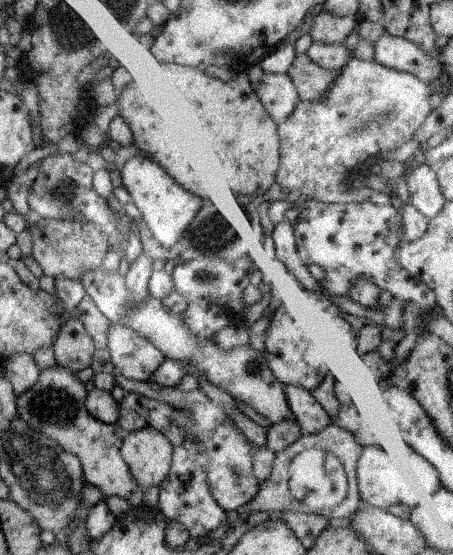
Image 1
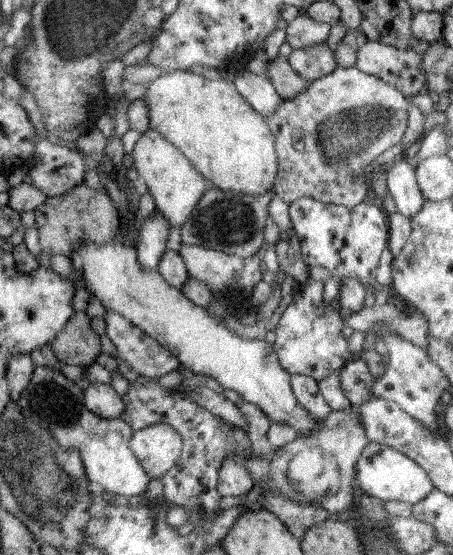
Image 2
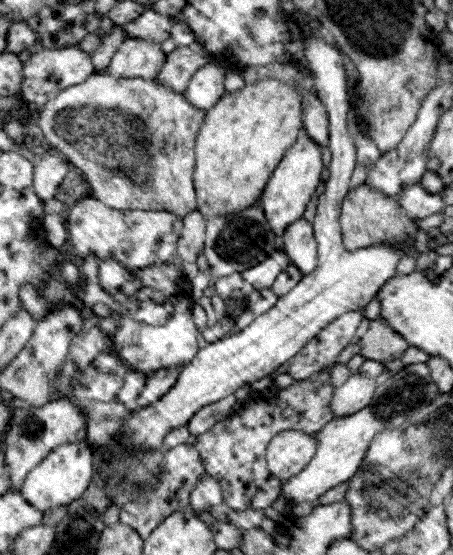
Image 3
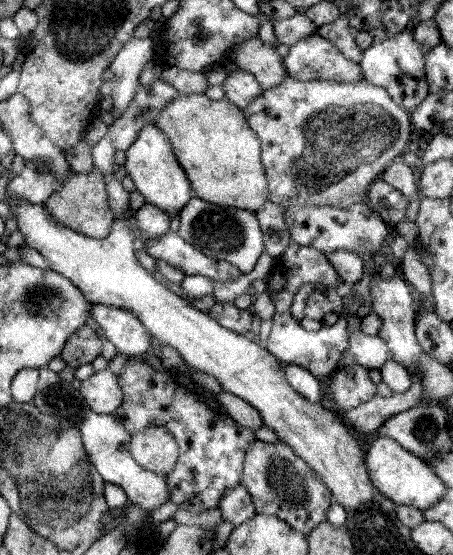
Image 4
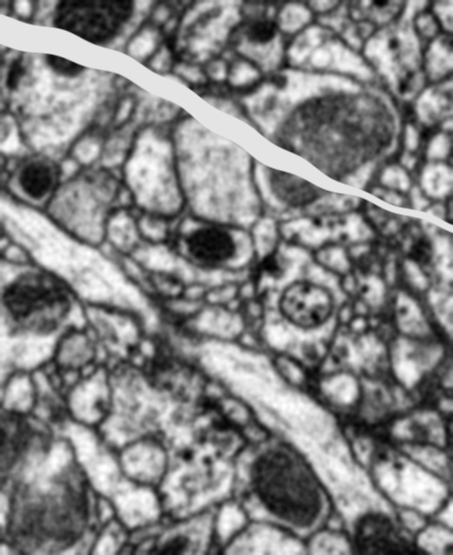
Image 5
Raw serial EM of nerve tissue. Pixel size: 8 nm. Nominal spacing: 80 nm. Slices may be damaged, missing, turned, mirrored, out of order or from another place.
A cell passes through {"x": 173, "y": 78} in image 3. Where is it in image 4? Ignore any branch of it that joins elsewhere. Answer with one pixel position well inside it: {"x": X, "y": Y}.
{"x": 263, "y": 61}

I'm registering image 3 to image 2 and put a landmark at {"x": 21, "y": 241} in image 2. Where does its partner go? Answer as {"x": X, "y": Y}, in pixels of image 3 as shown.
{"x": 431, "y": 252}

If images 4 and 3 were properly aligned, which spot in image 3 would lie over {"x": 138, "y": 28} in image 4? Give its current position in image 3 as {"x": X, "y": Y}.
{"x": 317, "y": 22}

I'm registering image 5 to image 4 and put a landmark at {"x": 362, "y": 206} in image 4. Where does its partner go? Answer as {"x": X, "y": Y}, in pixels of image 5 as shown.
{"x": 357, "y": 213}

